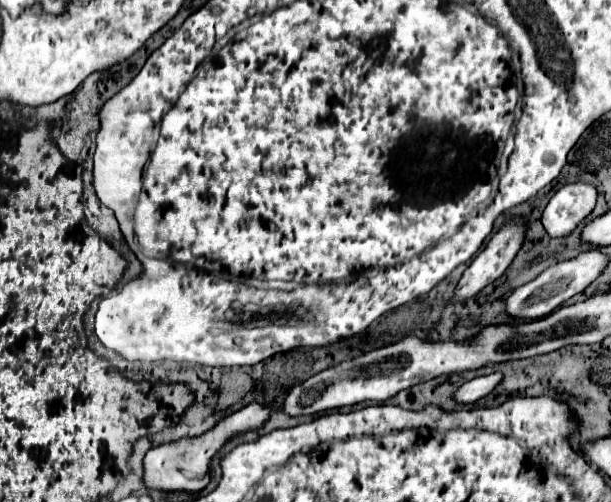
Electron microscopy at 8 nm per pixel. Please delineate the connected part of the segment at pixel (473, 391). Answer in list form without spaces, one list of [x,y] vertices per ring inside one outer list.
[[[491,373],[491,375],[485,375],[485,377],[475,377],[475,379],[463,383],[461,387],[457,387],[453,391],[451,399],[455,403],[475,403],[477,399],[489,395],[499,381],[501,381],[501,373]]]

